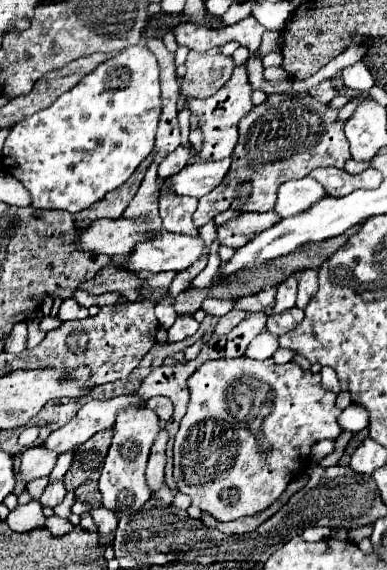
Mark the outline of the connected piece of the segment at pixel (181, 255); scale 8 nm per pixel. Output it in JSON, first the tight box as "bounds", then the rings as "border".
{"bounds":[124,231,202,273],"border":[[[164,231],[136,245],[136,249],[132,249],[132,255],[124,259],[124,267],[132,273],[184,271],[202,255],[202,247],[202,239]]]}

